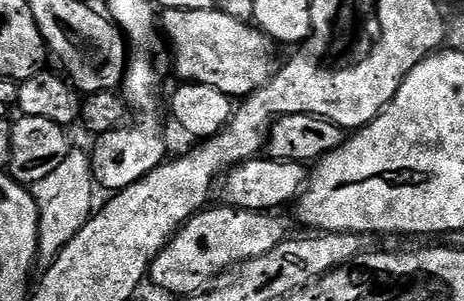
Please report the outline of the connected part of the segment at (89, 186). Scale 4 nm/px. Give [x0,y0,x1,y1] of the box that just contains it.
[33,151,97,262]

